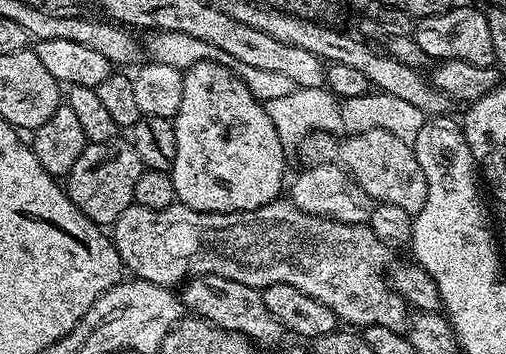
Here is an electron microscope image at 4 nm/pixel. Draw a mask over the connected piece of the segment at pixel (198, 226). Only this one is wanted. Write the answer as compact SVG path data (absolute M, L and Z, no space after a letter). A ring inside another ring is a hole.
M284 197L275 199L272 203L262 205L253 211L242 211L240 213L210 213L209 211L196 211L190 205L185 205L180 201L171 203L166 209L158 209L157 211L133 205L128 207L119 217L117 217L114 226L110 231L110 239L114 244L114 249L120 255L120 259L124 263L125 268L127 268L135 278L145 279L154 285L175 288L177 286L176 283L182 282L183 279L192 281L197 277L203 277L205 275L226 277L230 281L238 281L242 285L250 285L257 289L263 289L270 285L274 285L275 283L281 283L282 285L294 285L294 289L302 289L302 293L310 293L310 297L322 301L322 305L326 305L331 309L341 324L347 325L352 329L363 329L365 327L374 326L400 329L403 328L406 323L406 315L404 319L404 310L406 310L404 298L400 296L399 293L392 290L386 278L386 268L390 263L390 260L388 260L388 251L390 251L389 244L381 241L381 239L373 233L371 227L363 223L337 223L335 219L325 219L317 214L308 215L305 211L295 207L291 201Z

